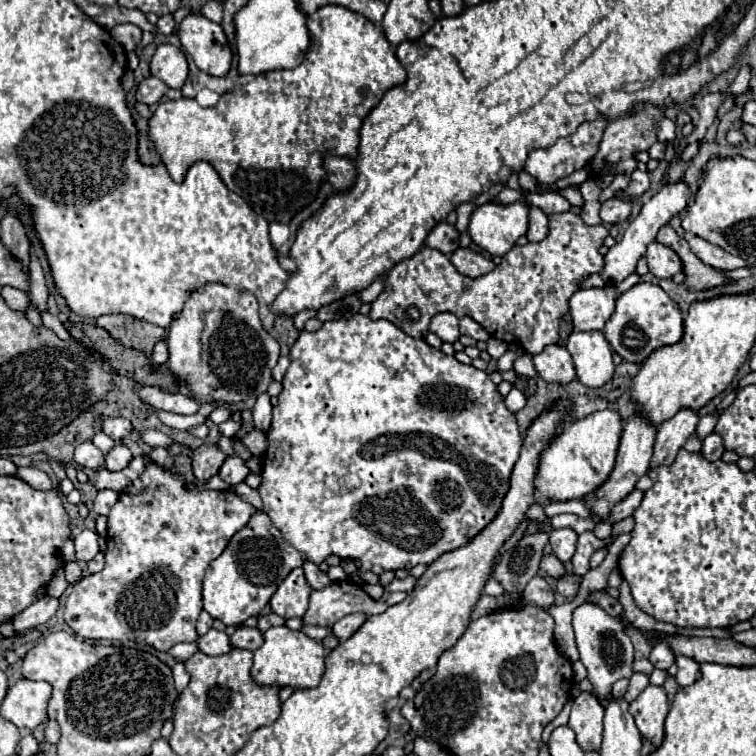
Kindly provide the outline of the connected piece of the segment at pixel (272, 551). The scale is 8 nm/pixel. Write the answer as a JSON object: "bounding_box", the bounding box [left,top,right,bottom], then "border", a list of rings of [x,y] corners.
{"bounding_box":[204,511,304,625],"border":[[[256,511],[250,523],[230,539],[224,553],[210,563],[204,577],[204,611],[224,625],[242,625],[248,617],[260,615],[284,577],[304,563],[302,555],[300,559],[298,555],[300,553],[288,545],[282,533],[272,525],[270,517]]]}

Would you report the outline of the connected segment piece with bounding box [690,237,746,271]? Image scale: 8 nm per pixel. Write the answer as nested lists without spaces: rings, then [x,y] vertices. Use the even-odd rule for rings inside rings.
[[[692,237],[690,239],[690,249],[698,255],[700,261],[704,261],[706,265],[714,267],[714,269],[722,269],[722,271],[734,271],[734,269],[740,269],[740,267],[746,267],[746,261],[736,257],[736,255],[730,255],[728,251],[724,251],[722,247],[718,245],[712,245],[700,237]]]

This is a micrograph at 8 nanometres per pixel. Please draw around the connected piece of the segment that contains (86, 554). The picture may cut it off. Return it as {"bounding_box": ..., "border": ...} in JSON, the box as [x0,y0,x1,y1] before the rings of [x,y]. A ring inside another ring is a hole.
{"bounding_box":[74,529,100,563],"border":[[[88,529],[78,533],[74,543],[76,543],[76,561],[82,561],[82,563],[94,559],[94,555],[100,551],[98,549],[98,535]]]}

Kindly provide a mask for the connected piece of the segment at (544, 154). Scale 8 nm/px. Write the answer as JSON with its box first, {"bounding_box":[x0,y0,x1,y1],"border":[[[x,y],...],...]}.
{"bounding_box":[524,115,608,183],"border":[[[598,115],[594,121],[582,123],[572,135],[558,139],[552,147],[530,151],[528,159],[524,163],[524,171],[530,173],[538,183],[556,183],[558,179],[574,173],[576,169],[582,169],[586,163],[592,161],[592,157],[596,157],[598,145],[602,141],[602,135],[604,135],[606,127],[608,127],[608,119],[604,115]]]}

